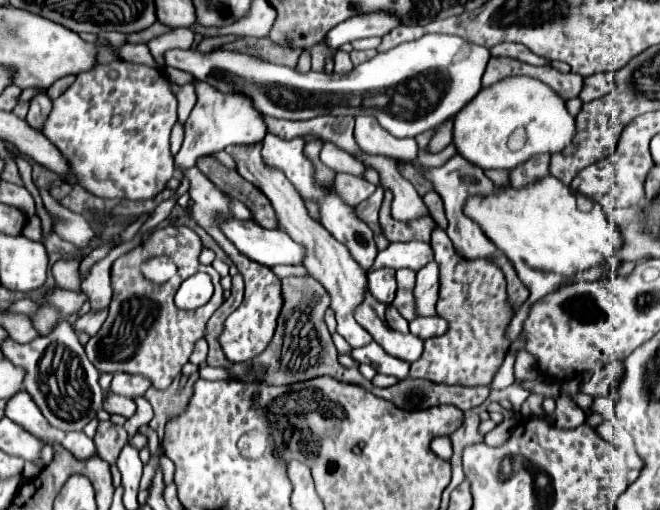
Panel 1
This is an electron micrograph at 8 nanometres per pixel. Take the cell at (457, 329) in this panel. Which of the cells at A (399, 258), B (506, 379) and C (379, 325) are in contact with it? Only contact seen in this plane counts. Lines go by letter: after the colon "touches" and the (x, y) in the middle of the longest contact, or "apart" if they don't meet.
A: touches (432, 250)
B: touches (500, 366)
C: touches (421, 352)

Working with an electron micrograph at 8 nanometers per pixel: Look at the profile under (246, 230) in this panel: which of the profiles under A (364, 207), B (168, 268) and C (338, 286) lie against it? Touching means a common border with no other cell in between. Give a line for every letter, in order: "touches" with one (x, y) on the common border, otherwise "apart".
A: apart
B: apart
C: touches (294, 242)

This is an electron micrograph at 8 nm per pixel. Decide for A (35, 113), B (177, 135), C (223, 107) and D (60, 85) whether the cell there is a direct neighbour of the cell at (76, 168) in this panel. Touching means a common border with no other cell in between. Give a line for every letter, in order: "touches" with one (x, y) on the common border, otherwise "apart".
A: touches (47, 116)
B: touches (169, 139)
C: touches (174, 164)
D: touches (65, 90)

